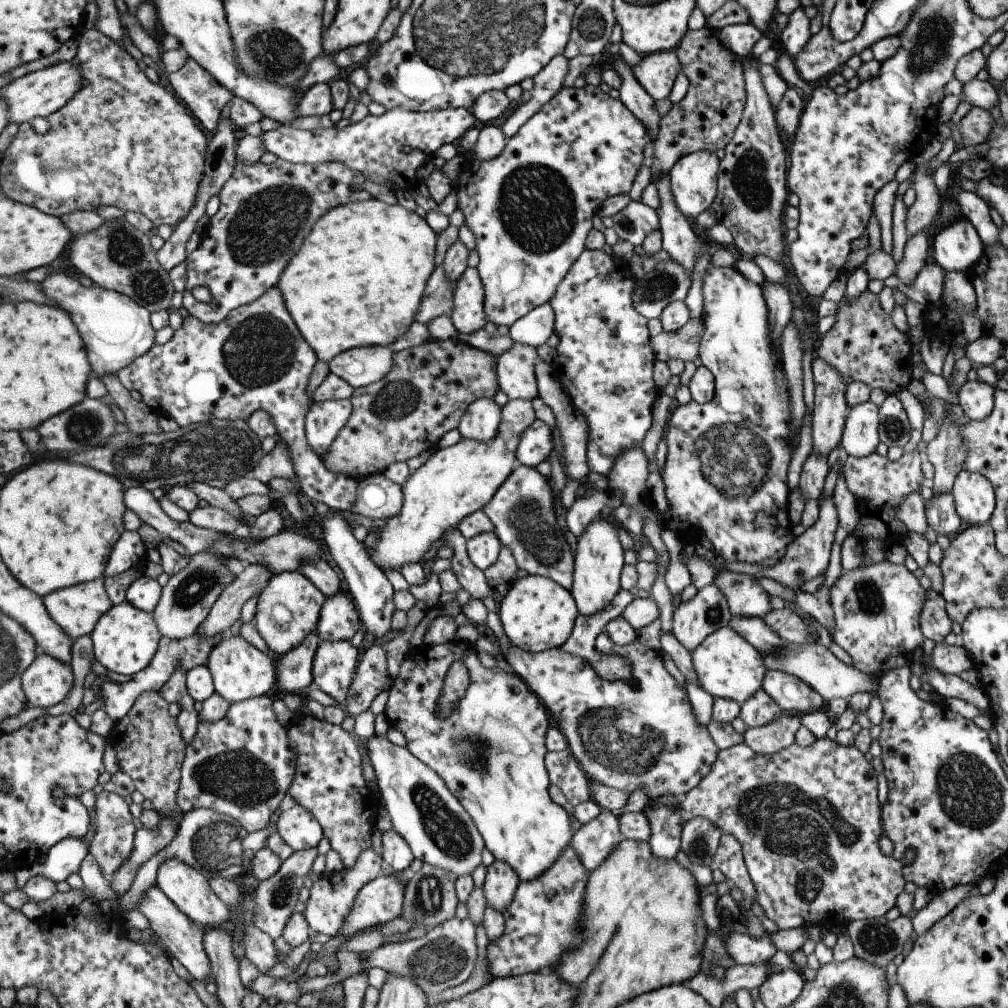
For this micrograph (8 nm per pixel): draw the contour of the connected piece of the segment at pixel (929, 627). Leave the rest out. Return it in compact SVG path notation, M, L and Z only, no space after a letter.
M930 587L919 614L919 631L923 639L933 640L935 644L944 643L945 636L951 631L951 622L941 594Z

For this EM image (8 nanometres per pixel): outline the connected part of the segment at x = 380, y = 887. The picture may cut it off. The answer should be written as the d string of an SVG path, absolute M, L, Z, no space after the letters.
M381 874L360 891L356 905L344 921L340 935L357 935L376 925L383 925L402 912L404 885L392 875Z

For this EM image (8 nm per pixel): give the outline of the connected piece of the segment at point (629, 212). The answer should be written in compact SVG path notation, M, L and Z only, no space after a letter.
M630 201L625 208L611 217L611 229L619 239L633 246L640 246L651 230L658 230L655 210L640 201Z

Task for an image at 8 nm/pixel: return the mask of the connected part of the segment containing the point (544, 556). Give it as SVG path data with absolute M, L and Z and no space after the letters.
M515 465L512 474L497 488L482 512L493 526L493 533L513 556L521 574L540 575L553 580L569 591L572 586L574 557L557 526L554 512L554 493L550 482L534 467Z

